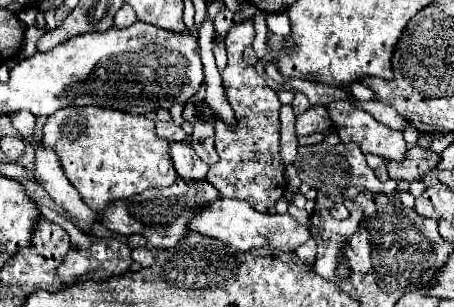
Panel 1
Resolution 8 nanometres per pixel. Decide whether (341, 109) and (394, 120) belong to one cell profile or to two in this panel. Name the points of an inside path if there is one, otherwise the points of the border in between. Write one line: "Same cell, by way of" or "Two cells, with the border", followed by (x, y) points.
Two cells, with the border (350, 100), (354, 106), (371, 114), (380, 124), (402, 131)

